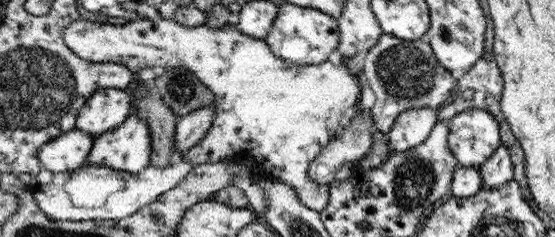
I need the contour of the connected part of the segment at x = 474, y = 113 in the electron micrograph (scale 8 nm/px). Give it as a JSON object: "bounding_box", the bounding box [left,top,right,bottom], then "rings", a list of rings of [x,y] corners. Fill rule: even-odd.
{"bounding_box":[448,110,502,168],"rings":[[[464,110],[448,124],[450,148],[459,166],[479,168],[502,146],[499,122],[488,110]]]}

